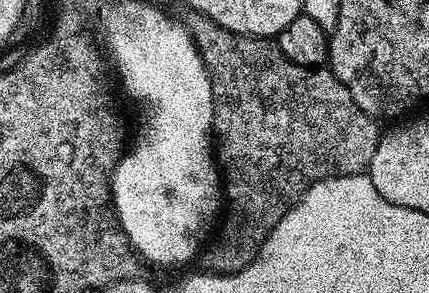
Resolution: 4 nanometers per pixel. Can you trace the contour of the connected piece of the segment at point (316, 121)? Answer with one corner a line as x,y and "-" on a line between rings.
195,16
195,19
189,22
189,29
191,38
195,41
199,54
203,57
207,75
211,78
211,91
215,97
213,142
217,147
217,165
221,171
221,190
225,195
225,213
221,218
223,231
219,234
219,243
211,247
208,245
202,251
201,262
203,258
204,264
207,265
204,267
216,274
235,274
238,270
244,270
255,259
257,252
265,244
269,232
273,232
273,228
281,220
281,216
285,216
285,212
289,212
289,208
293,208
297,204
299,197
313,183
320,182
326,178
340,178
350,174
361,174
368,169
373,160
373,154
377,151
381,137
381,127
379,128
380,123
376,119
372,118
370,114
367,114
356,104
353,96
349,96
349,88
345,88
345,84
341,84
341,80
337,80
337,76
331,73
330,69
293,64
282,54
278,45
270,37
256,36
254,34
234,34
229,32
225,26
218,26
213,19
202,16

